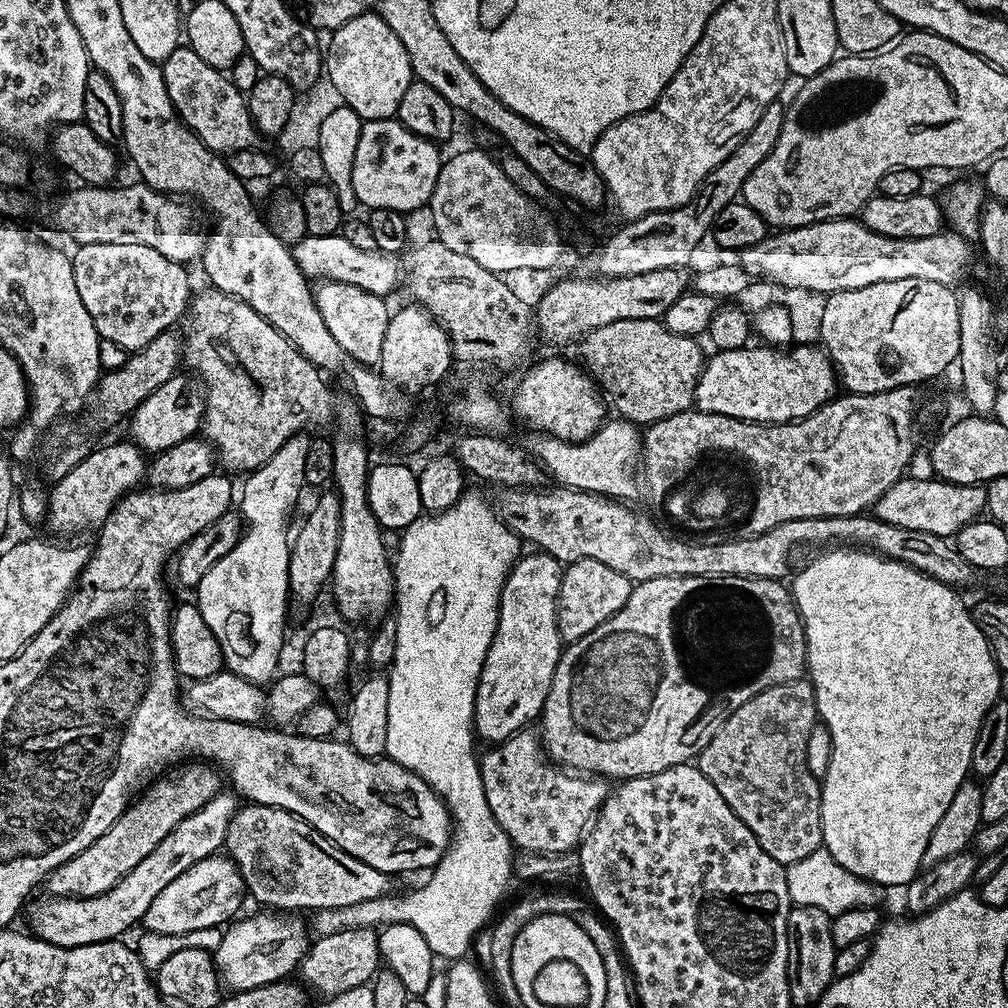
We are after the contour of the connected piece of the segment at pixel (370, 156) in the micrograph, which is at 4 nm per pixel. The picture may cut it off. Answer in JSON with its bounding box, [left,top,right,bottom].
[353,118,442,214]

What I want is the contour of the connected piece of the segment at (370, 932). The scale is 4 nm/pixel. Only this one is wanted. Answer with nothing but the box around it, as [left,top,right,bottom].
[298,927,381,998]

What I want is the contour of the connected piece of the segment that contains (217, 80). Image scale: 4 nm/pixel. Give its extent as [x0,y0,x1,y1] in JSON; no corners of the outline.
[162,46,258,154]

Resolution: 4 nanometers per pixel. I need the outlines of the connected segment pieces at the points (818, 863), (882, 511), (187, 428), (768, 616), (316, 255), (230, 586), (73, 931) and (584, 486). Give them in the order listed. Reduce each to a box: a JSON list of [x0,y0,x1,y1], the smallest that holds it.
[[786,847,885,917],[874,475,988,538],[130,376,204,454],[538,576,808,782],[291,234,402,297],[194,434,310,686],[26,790,238,948],[526,419,642,502]]

